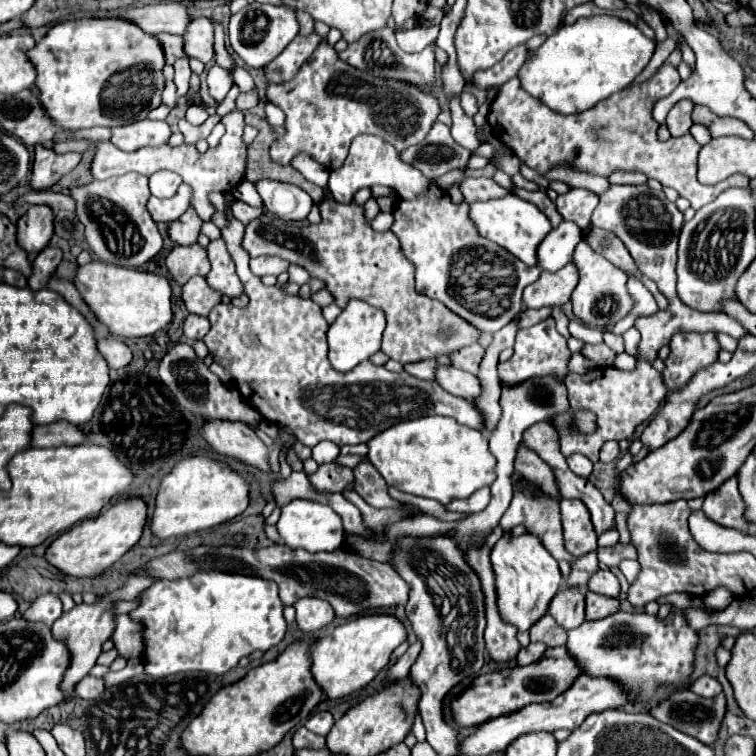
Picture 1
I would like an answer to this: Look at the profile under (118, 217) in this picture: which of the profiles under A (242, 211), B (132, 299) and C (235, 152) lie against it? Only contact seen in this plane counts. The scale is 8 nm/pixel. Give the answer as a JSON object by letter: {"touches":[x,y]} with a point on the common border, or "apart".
{"A":"apart","B":{"touches":[117,265]},"C":{"touches":[122,175]}}

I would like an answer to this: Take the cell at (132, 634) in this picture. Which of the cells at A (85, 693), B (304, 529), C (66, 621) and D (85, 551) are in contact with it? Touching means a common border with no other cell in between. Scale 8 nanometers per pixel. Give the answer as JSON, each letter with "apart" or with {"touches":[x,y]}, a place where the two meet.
{"A":"apart","B":"apart","C":{"touches":[114,627]},"D":"apart"}

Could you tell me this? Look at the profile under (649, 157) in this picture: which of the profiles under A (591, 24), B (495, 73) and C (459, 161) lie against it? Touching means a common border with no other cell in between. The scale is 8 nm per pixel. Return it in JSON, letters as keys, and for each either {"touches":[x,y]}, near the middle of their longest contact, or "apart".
{"A":{"touches":[559,111]},"B":{"touches":[506,81]},"C":"apart"}

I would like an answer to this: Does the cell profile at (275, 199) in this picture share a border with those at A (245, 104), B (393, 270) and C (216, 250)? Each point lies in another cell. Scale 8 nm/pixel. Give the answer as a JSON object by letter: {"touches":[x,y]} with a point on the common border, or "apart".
{"A":"apart","B":{"touches":[282,219]},"C":"apart"}

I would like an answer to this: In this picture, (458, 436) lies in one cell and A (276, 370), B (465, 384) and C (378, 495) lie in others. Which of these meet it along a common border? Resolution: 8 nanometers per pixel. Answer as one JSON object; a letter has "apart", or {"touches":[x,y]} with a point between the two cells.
{"A":{"touches":[430,415]},"B":"apart","C":{"touches":[378,471]}}

